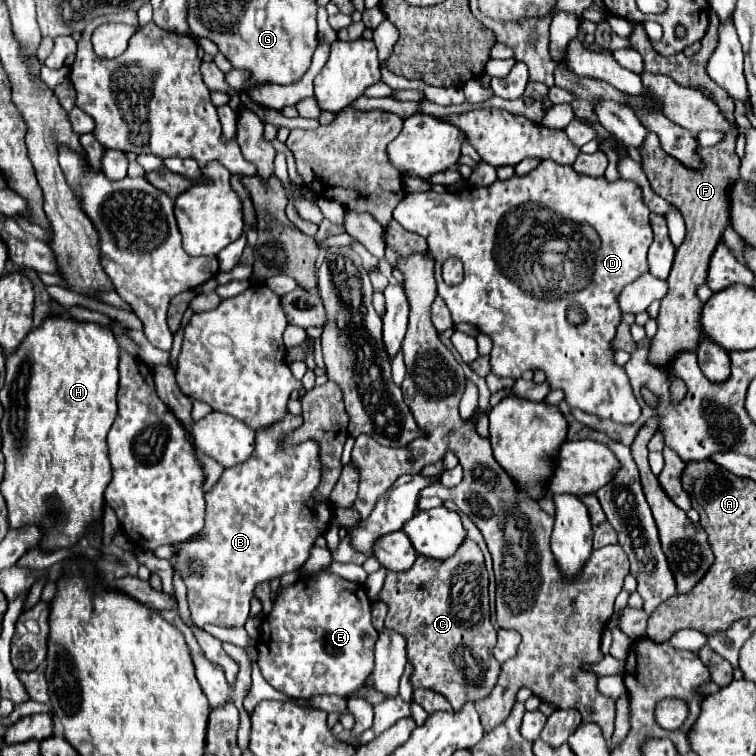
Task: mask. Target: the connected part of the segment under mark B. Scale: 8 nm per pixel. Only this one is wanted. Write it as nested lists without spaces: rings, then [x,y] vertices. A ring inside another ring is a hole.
[[[290,414],[286,416],[284,422],[278,422],[276,426],[268,428],[268,430],[258,430],[256,432],[256,450],[252,454],[250,460],[238,464],[238,466],[232,466],[232,468],[226,468],[220,482],[204,496],[206,498],[206,526],[204,526],[204,536],[198,538],[198,540],[186,540],[186,542],[180,542],[180,552],[176,556],[176,568],[182,572],[184,576],[184,582],[188,584],[188,608],[190,608],[190,618],[196,626],[204,626],[204,624],[218,624],[218,626],[232,626],[232,628],[242,628],[244,622],[248,620],[248,614],[250,614],[250,600],[254,598],[254,586],[260,584],[260,582],[266,582],[266,580],[272,580],[276,576],[282,576],[282,574],[288,574],[288,572],[294,572],[298,570],[300,566],[304,566],[304,562],[308,560],[308,554],[310,554],[310,548],[314,546],[314,540],[324,534],[328,528],[330,528],[330,522],[332,522],[332,506],[330,504],[314,504],[312,500],[312,492],[316,490],[316,486],[320,484],[320,456],[318,456],[318,444],[308,440],[308,442],[302,442],[302,444],[294,444],[294,446],[284,446],[284,436],[296,428],[296,422],[294,426],[290,424]]]

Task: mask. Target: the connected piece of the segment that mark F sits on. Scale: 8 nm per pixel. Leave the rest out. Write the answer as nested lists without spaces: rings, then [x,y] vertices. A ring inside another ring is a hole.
[[[652,132],[648,134],[648,140],[644,140],[644,172],[652,184],[652,190],[674,204],[686,224],[686,240],[678,248],[672,272],[668,276],[670,290],[666,298],[662,300],[660,316],[658,316],[658,332],[652,340],[652,350],[650,350],[650,360],[652,364],[662,364],[666,366],[674,354],[682,350],[696,350],[696,344],[702,336],[700,332],[700,308],[704,306],[696,294],[698,286],[706,282],[708,274],[708,264],[724,228],[730,224],[728,218],[728,188],[734,180],[738,180],[738,170],[740,170],[740,158],[734,152],[736,146],[736,136],[732,132],[726,134],[726,140],[712,146],[712,148],[700,148],[700,156],[704,158],[704,168],[702,170],[692,170],[682,166],[678,160],[672,156],[666,156],[660,148],[658,136]]]

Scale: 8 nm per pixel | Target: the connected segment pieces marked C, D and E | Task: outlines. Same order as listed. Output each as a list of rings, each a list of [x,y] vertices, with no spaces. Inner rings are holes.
[[[464,540],[460,550],[448,560],[418,556],[410,570],[388,572],[384,588],[380,590],[376,600],[388,606],[384,626],[400,632],[408,640],[406,652],[408,660],[414,664],[414,688],[430,688],[434,692],[440,692],[448,698],[454,710],[460,710],[466,702],[476,702],[490,696],[500,674],[500,662],[496,662],[496,658],[492,656],[492,650],[496,646],[496,630],[490,622],[488,572],[484,568],[484,554],[474,540]]]
[[[552,160],[540,162],[538,168],[526,176],[512,176],[506,182],[496,180],[488,188],[462,188],[444,194],[432,190],[408,194],[394,208],[394,220],[408,232],[426,238],[428,254],[434,260],[438,296],[442,296],[450,308],[454,324],[466,322],[490,336],[490,368],[496,376],[518,380],[526,370],[544,370],[552,390],[564,390],[566,402],[572,408],[622,424],[634,424],[640,418],[640,406],[632,394],[624,368],[614,364],[610,342],[620,324],[622,312],[618,296],[622,288],[648,272],[646,254],[652,244],[648,216],[650,210],[642,200],[636,182],[622,178],[608,182],[604,176],[592,178],[576,174],[570,166],[560,166]],[[552,244],[560,244],[564,262],[552,266],[552,280],[548,280],[544,274],[546,266],[542,262],[542,250],[554,250]],[[452,256],[460,258],[464,264],[464,280],[458,286],[446,286],[442,280],[442,264]]]
[[[322,572],[316,578],[300,578],[292,586],[278,588],[274,608],[262,620],[262,634],[258,642],[258,666],[266,682],[292,698],[324,694],[346,696],[362,688],[366,678],[372,674],[374,644],[378,638],[378,632],[370,622],[370,608],[372,602],[362,584],[328,572]]]

